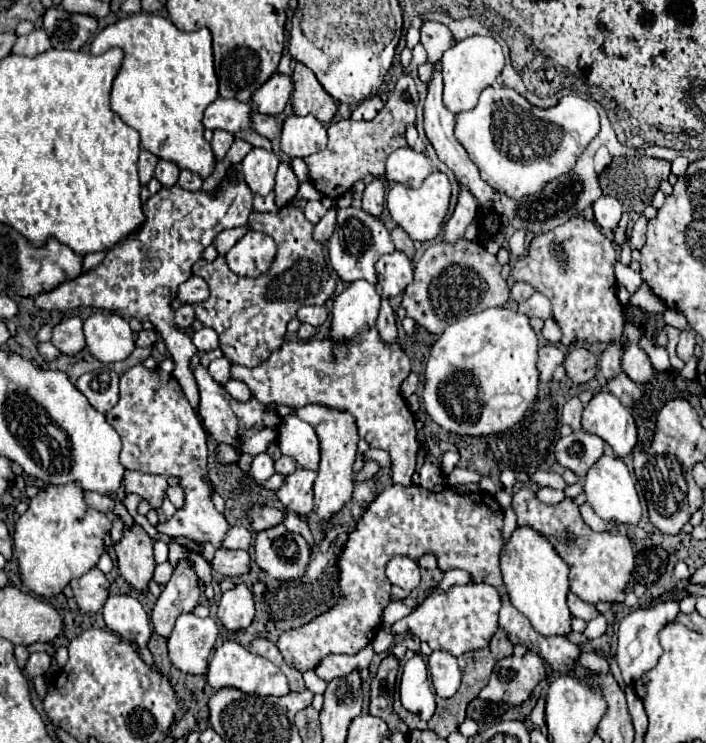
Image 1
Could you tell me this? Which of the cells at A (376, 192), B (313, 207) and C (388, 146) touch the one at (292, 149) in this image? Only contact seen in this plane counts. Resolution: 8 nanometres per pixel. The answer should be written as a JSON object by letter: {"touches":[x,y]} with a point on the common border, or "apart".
{"A":"apart","B":"apart","C":{"touches":[323,148]}}

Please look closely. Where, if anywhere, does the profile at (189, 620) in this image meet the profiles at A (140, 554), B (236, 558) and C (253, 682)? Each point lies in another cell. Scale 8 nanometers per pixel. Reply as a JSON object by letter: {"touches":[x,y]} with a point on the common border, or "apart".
{"A":"apart","B":"apart","C":{"touches":[208,661]}}

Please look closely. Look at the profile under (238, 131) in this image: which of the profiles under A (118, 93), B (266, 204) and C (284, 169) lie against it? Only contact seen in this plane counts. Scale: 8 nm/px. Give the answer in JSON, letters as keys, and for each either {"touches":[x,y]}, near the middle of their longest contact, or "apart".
{"A":{"touches":[204,111]},"B":"apart","C":"apart"}

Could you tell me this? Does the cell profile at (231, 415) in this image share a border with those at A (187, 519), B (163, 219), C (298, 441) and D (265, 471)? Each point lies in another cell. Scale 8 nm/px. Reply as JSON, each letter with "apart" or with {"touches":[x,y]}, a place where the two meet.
{"A":{"touches":[202,423]},"B":{"touches":[198,390]},"C":{"touches":[278,430]},"D":{"touches":[259,453]}}

